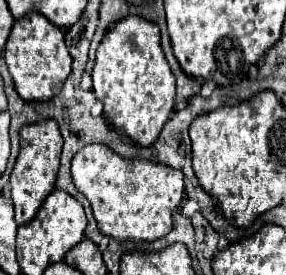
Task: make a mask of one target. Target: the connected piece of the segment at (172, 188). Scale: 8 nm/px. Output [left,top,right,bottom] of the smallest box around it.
[72,144,184,242]

